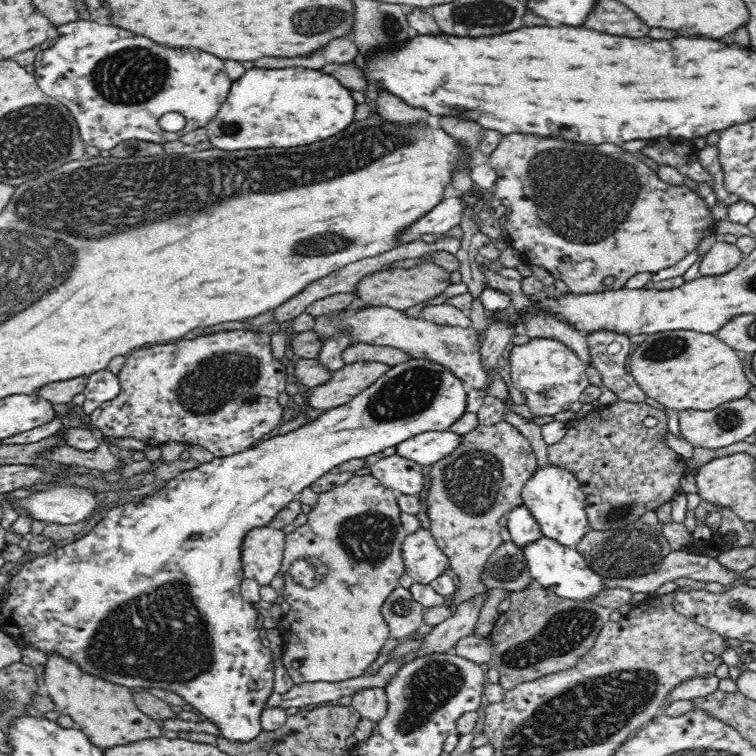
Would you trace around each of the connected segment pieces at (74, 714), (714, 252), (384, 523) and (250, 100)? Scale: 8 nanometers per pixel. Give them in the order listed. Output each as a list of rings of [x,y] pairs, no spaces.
[[[60,653],[46,654],[44,664],[43,692],[54,702],[62,715],[71,716],[77,727],[90,737],[90,741],[100,748],[118,746],[142,738],[160,736],[160,728],[154,720],[144,716],[132,699],[132,690],[126,686],[112,684],[108,680],[96,677],[80,669],[78,663],[72,662]]]
[[[718,239],[700,261],[699,273],[704,276],[716,276],[732,270],[742,258],[743,252],[735,243]]]
[[[369,473],[350,477],[344,484],[337,486],[334,490],[317,494],[316,502],[311,505],[311,510],[306,513],[306,522],[285,535],[282,567],[280,567],[279,571],[279,574],[285,580],[279,594],[284,599],[284,602],[290,605],[290,611],[287,615],[283,615],[279,629],[294,632],[294,634],[282,636],[282,638],[286,642],[284,664],[286,664],[286,670],[290,673],[290,677],[292,677],[295,684],[318,681],[340,682],[349,678],[360,677],[362,672],[370,666],[370,663],[375,658],[378,658],[380,648],[384,646],[384,641],[390,636],[388,625],[386,625],[382,614],[382,608],[385,601],[392,595],[392,592],[400,587],[398,580],[405,573],[401,557],[401,546],[409,531],[402,526],[399,517],[400,513],[401,510],[398,506],[395,492],[386,488],[380,480]]]
[[[250,68],[238,78],[224,105],[206,126],[209,141],[220,150],[292,148],[320,142],[352,122],[354,100],[332,76],[318,70]]]

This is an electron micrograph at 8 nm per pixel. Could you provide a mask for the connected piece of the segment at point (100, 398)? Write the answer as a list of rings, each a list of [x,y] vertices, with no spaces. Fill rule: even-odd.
[[[107,369],[95,372],[87,376],[81,396],[84,397],[81,404],[81,418],[85,421],[91,417],[92,412],[103,402],[113,399],[119,393],[119,380],[116,375]]]

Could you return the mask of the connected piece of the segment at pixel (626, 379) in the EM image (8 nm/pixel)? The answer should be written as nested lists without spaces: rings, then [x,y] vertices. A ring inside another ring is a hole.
[[[597,328],[585,334],[592,363],[601,374],[601,386],[617,396],[618,401],[646,403],[646,394],[626,373],[630,337],[612,329]]]

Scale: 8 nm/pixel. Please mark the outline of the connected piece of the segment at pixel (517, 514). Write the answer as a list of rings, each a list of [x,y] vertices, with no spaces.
[[[523,502],[508,510],[506,518],[511,540],[520,548],[543,535],[538,521]]]

